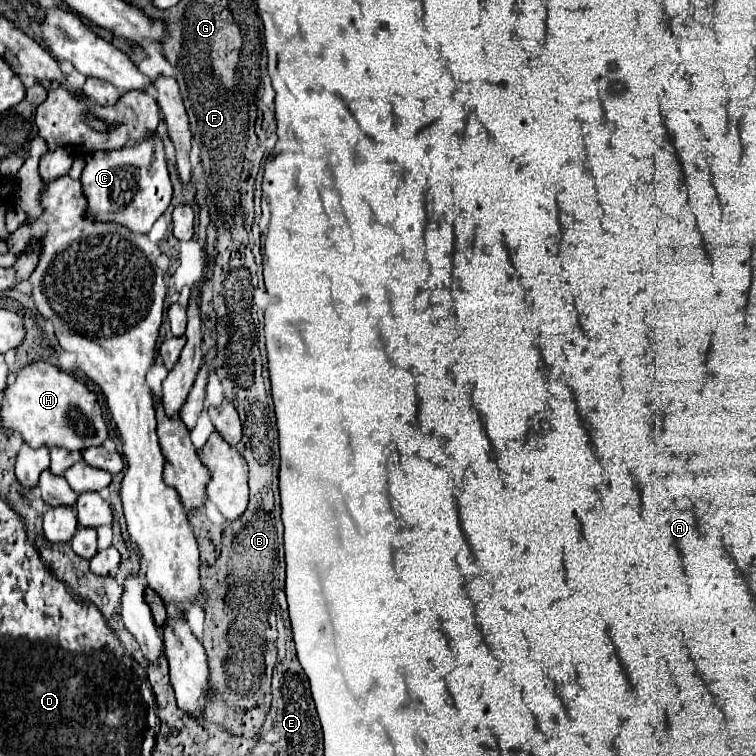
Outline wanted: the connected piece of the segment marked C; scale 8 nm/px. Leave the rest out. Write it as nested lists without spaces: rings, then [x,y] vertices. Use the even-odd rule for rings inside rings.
[[[148,136],[140,144],[122,150],[96,150],[84,156],[84,162],[80,182],[88,200],[86,218],[92,222],[114,222],[130,228],[134,234],[148,234],[172,198],[172,182],[164,174],[166,158],[160,136]]]

